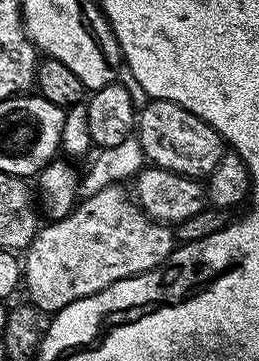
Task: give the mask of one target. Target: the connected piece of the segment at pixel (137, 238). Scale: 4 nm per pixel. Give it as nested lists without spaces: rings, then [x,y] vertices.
[[[125,187],[101,189],[76,202],[64,219],[36,230],[21,259],[26,298],[36,311],[65,309],[65,305],[101,293],[117,281],[160,267],[171,256],[177,246],[174,230],[149,218]]]

